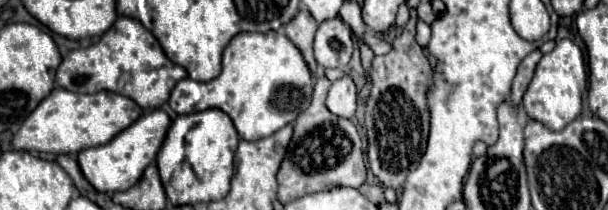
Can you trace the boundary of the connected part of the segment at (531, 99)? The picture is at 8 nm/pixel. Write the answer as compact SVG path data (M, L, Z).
M570 39L556 41L554 51L546 53L540 59L534 79L530 81L524 93L522 107L530 119L550 127L552 131L562 131L562 127L572 123L582 111L582 89L580 87L586 87L586 65L584 65L584 55L580 47L576 47Z

